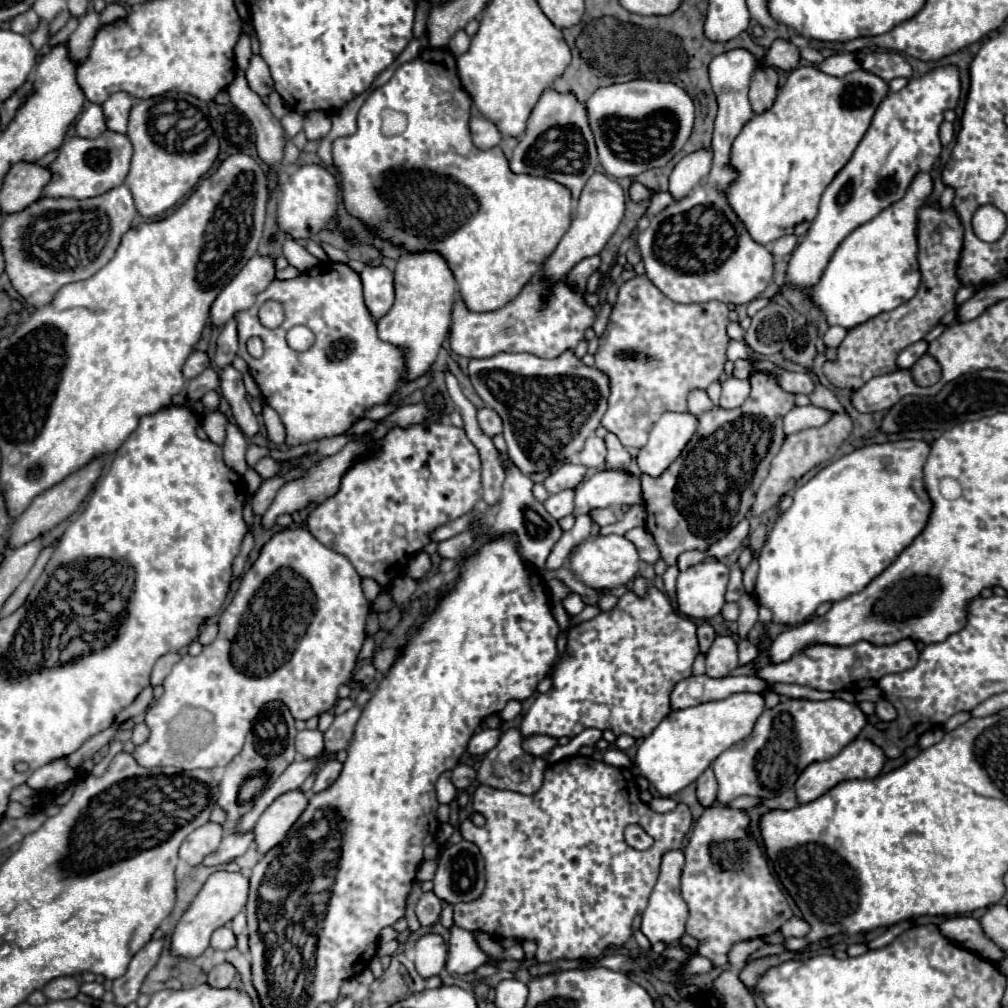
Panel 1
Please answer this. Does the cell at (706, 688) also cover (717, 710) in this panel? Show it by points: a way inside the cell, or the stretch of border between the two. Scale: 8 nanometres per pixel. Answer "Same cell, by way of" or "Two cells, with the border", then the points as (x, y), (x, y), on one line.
Two cells, with the border (671, 710), (677, 711), (687, 709), (688, 707), (695, 707), (700, 705), (700, 703), (721, 701), (734, 693), (752, 692), (762, 694)

